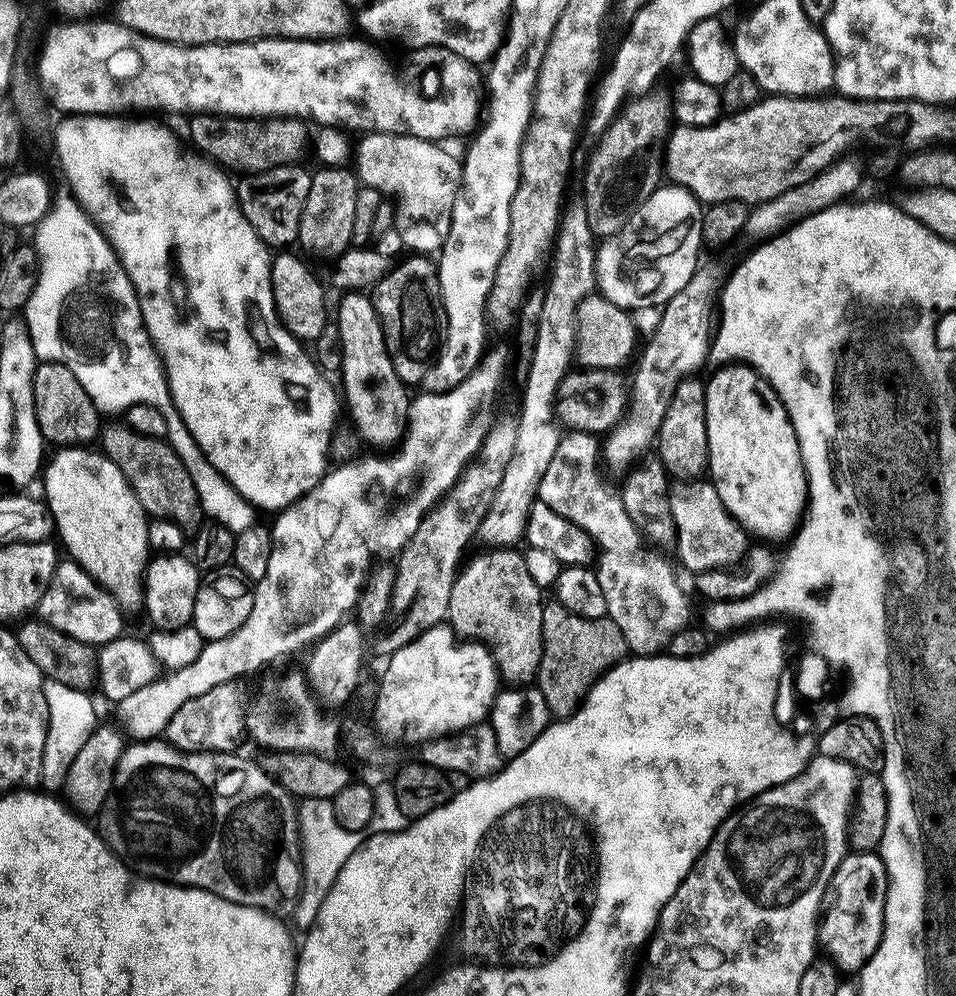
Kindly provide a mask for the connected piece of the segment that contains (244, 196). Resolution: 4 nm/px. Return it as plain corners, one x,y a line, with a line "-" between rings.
299,163
283,164
265,172
245,175
241,179
244,181
235,185
236,199
242,214
248,219
250,226
254,226
258,238
262,238
265,244
276,250
287,249
300,238
302,206
306,206
312,181
312,172
300,167

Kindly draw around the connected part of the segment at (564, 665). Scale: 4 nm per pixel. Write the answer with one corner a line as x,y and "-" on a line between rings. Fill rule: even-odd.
558,602
545,603
542,610
542,662
535,683
542,698
546,698
549,713
556,718
573,716
597,680
628,655
628,643
622,638
622,630
618,630
607,616
582,618
567,612

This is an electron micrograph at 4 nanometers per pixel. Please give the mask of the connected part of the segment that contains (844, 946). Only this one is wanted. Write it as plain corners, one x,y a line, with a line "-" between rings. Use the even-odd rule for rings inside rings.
849,851
844,861
837,866
832,875
830,899
818,920
818,948
841,973
859,973
864,963
878,950
884,933
887,893
886,866
875,851

